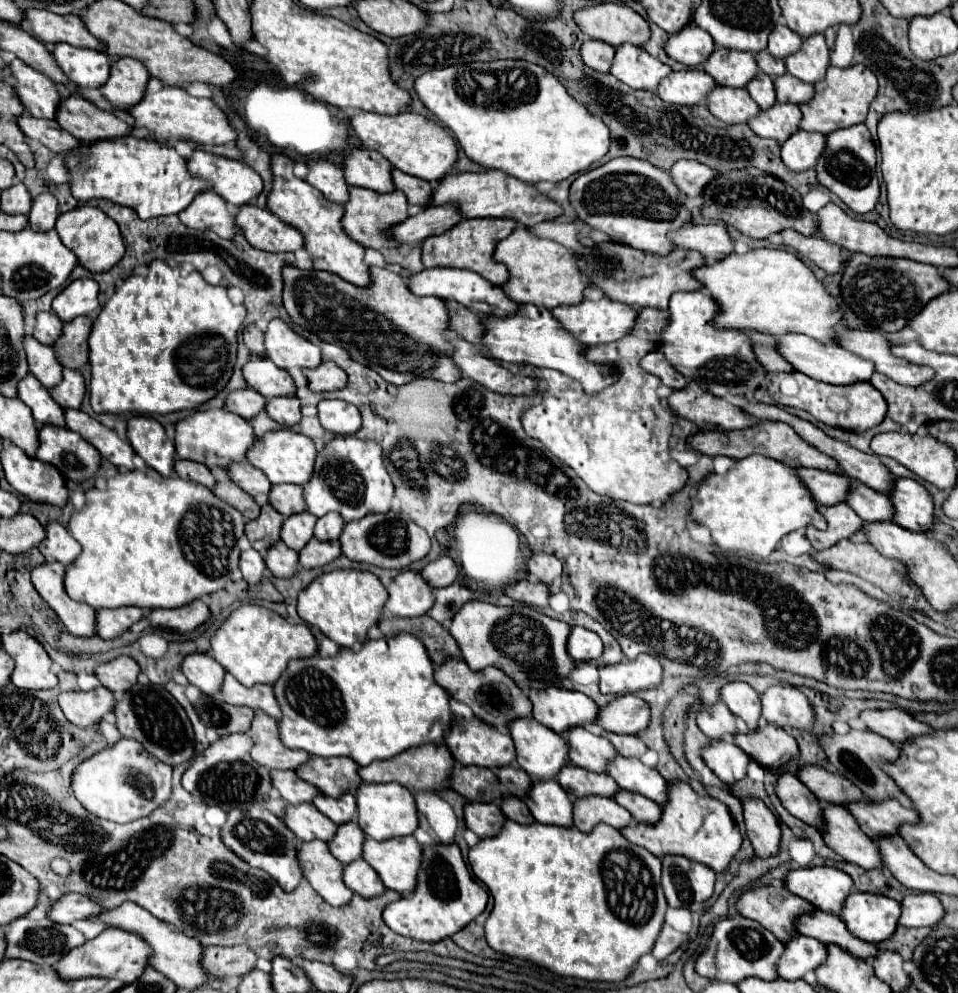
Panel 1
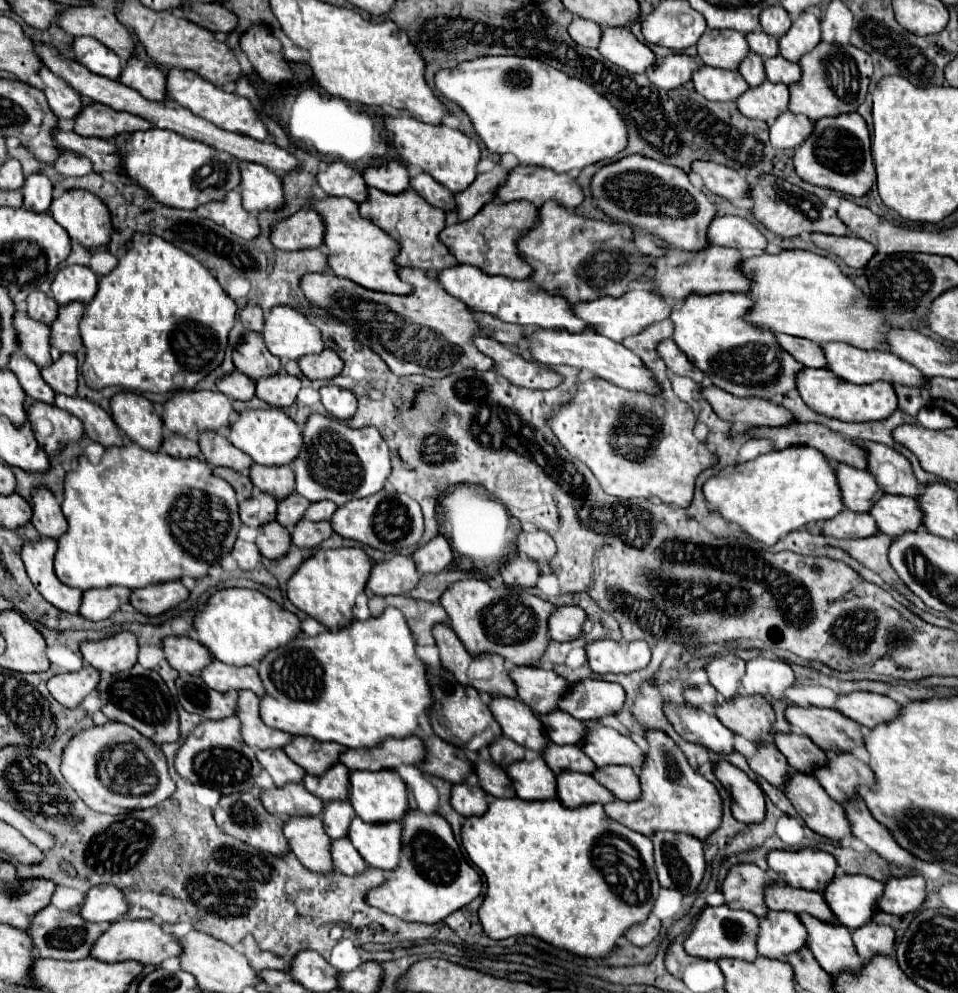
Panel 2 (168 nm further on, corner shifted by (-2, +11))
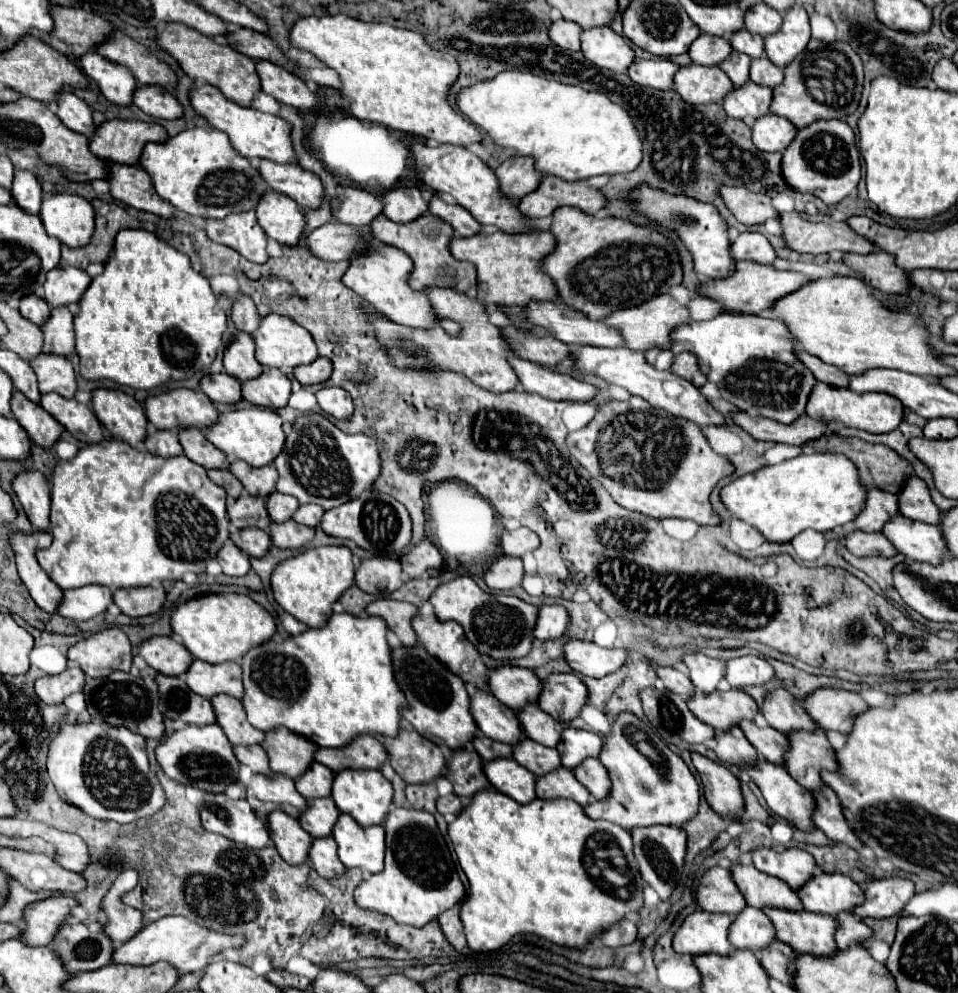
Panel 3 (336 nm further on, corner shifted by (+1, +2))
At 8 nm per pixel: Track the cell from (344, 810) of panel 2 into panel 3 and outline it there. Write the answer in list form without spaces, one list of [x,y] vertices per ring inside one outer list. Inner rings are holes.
[[[318,797],[314,801],[308,801],[308,809],[300,813],[298,823],[312,837],[330,835],[330,831],[334,829],[334,819],[338,819],[338,815],[340,811],[332,797]]]

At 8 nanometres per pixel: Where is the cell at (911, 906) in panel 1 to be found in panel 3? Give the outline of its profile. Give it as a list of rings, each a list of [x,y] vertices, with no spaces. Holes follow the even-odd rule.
[[[884,877],[884,879],[870,879],[864,883],[864,903],[854,907],[852,913],[858,917],[874,917],[884,919],[898,915],[902,907],[914,895],[914,883],[902,877]]]

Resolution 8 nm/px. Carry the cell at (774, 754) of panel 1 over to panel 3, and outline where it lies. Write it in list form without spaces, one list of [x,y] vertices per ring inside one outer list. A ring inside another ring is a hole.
[[[728,689],[728,691],[712,691],[712,693],[694,693],[688,701],[688,709],[702,721],[714,727],[716,731],[728,731],[730,727],[738,725],[742,719],[754,719],[754,713],[758,713],[756,701],[744,693],[742,689]]]

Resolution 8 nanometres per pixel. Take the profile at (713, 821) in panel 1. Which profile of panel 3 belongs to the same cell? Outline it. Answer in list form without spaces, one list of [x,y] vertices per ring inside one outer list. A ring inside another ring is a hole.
[[[624,711],[614,717],[610,735],[602,739],[598,759],[606,767],[612,787],[606,799],[590,801],[584,807],[590,819],[606,819],[628,831],[632,827],[650,825],[680,827],[696,815],[700,789],[688,765],[660,739],[650,723],[644,723],[634,713]]]

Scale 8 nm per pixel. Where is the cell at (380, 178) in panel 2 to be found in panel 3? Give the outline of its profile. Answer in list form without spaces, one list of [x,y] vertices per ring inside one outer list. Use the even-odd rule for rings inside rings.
[[[416,187],[392,189],[384,195],[384,215],[394,223],[410,223],[428,213],[428,201]]]

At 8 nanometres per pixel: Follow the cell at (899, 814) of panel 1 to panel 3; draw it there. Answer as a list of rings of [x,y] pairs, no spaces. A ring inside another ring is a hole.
[[[816,729],[816,731],[792,731],[788,735],[790,741],[790,749],[784,753],[784,767],[788,769],[788,773],[792,775],[792,779],[796,779],[802,787],[806,787],[808,791],[814,791],[814,787],[822,787],[822,779],[820,779],[820,771],[822,769],[838,769],[836,761],[834,761],[834,749],[826,739],[826,731]]]

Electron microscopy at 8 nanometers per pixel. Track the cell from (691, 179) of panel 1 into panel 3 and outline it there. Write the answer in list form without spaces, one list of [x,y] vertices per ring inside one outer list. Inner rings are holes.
[[[722,187],[722,199],[742,225],[760,225],[766,219],[780,219],[768,195],[752,193],[744,187]]]

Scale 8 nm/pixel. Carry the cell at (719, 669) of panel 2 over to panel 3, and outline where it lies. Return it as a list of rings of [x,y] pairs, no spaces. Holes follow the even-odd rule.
[[[686,651],[684,665],[694,687],[702,693],[710,693],[716,689],[718,681],[726,675],[726,663],[720,659],[710,659],[700,651]]]

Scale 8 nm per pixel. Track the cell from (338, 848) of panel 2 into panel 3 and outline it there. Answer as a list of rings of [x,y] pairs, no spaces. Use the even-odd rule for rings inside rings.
[[[316,837],[316,839],[312,839],[310,851],[308,851],[308,863],[322,877],[342,875],[342,871],[346,869],[340,863],[338,855],[336,855],[336,847],[334,847],[332,837]]]

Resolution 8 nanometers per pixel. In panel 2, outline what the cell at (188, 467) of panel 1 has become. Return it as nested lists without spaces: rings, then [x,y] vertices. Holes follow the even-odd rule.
[[[171,434],[171,436],[167,436],[163,440],[161,448],[163,448],[163,452],[167,452],[173,458],[197,458],[197,460],[203,460],[197,440],[191,440],[191,438],[181,438],[181,436]]]

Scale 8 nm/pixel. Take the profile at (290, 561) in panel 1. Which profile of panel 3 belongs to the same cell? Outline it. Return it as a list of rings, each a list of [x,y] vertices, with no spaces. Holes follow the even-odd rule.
[[[246,527],[240,529],[236,535],[232,535],[236,547],[240,551],[244,551],[250,557],[262,557],[266,555],[266,551],[270,549],[270,535],[262,529],[254,529],[254,527]]]

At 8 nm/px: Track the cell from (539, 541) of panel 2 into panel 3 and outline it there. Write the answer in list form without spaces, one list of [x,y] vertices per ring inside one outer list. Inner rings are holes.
[[[518,527],[514,531],[504,529],[500,535],[500,547],[504,555],[510,555],[510,557],[522,557],[528,551],[534,551],[538,545],[540,545],[540,539],[528,527]]]

